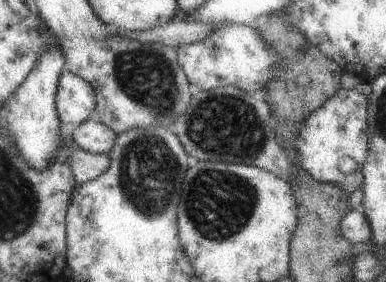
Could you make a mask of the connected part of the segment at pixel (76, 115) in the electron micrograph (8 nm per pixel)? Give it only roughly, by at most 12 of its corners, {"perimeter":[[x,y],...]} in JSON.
{"perimeter":[[73,73],[61,74],[55,93],[60,122],[90,118],[95,91]]}

